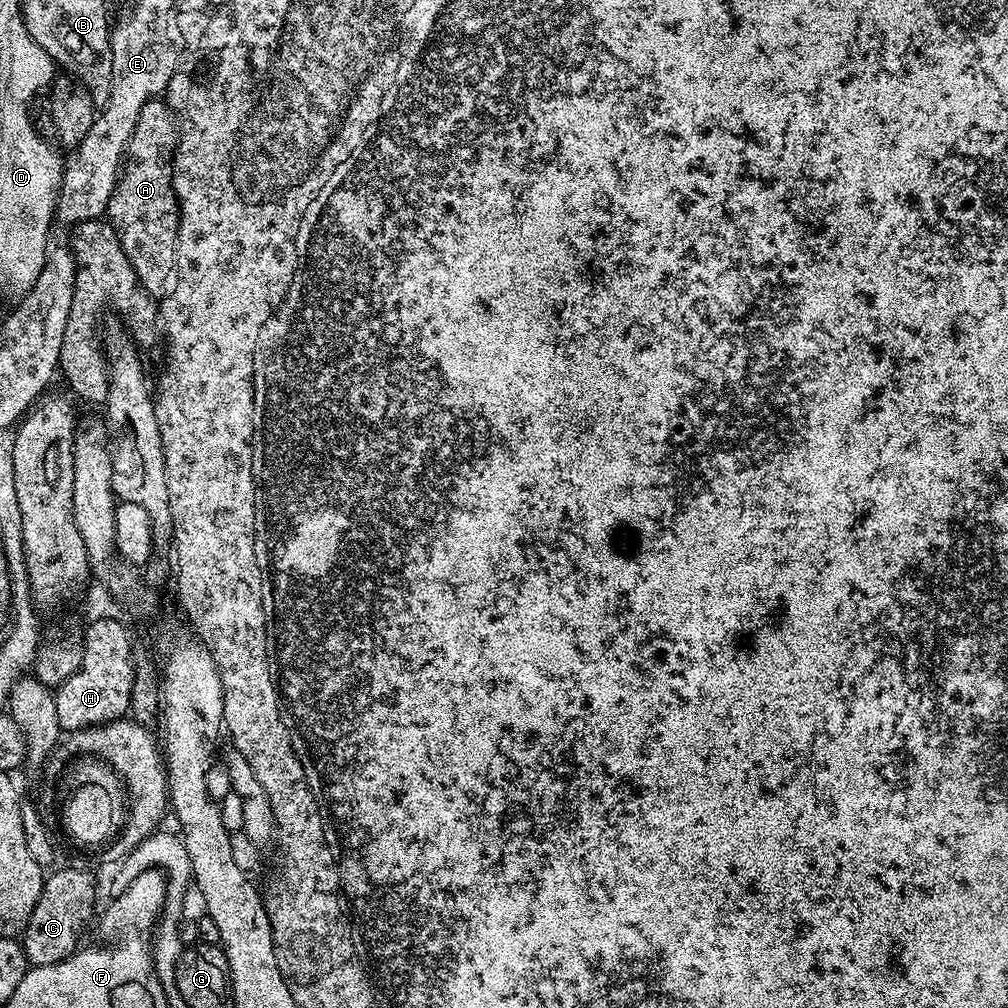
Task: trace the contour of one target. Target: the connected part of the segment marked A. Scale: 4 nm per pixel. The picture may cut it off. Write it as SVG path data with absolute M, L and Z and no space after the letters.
M163 99L147 100L128 143L120 179L108 203L107 219L130 258L138 282L153 298L165 295L176 270L176 238L180 225L180 204L172 185L172 155L176 153L178 121Z

